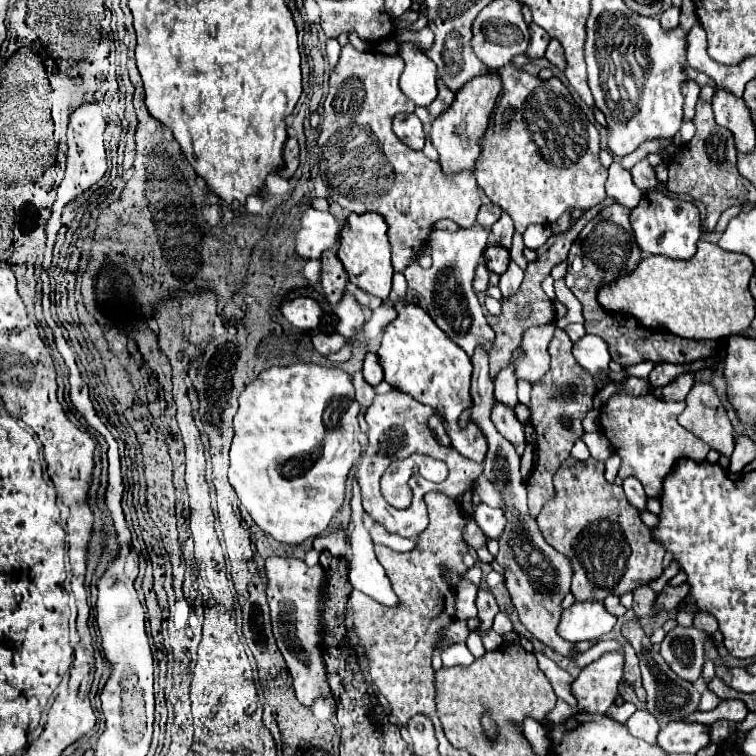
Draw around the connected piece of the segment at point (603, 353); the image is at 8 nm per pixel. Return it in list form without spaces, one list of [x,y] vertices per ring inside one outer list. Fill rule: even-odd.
[[[585,335],[577,343],[573,343],[575,361],[599,383],[609,381],[609,363],[611,355],[607,351],[607,343],[601,337]]]

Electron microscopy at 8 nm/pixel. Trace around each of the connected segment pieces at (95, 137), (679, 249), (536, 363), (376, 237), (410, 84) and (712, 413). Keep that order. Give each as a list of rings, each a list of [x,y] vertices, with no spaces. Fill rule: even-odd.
[[[83,103],[81,107],[77,107],[71,117],[69,117],[69,129],[67,129],[67,141],[69,141],[69,149],[67,149],[66,171],[63,183],[57,189],[57,199],[53,203],[53,215],[47,221],[45,231],[59,231],[59,217],[61,217],[61,209],[75,199],[81,191],[89,189],[93,183],[97,183],[105,171],[107,171],[107,161],[105,161],[105,147],[103,147],[103,131],[105,131],[105,119],[101,115],[101,109],[95,107],[95,103]]]
[[[647,191],[639,205],[631,209],[631,227],[643,255],[665,255],[671,259],[691,259],[701,235],[699,211],[691,201],[671,199],[661,191]]]
[[[541,325],[541,327],[529,327],[525,331],[519,345],[521,357],[513,361],[517,379],[523,379],[535,385],[535,381],[545,375],[545,371],[549,369],[547,345],[549,345],[553,329],[555,329],[553,325]]]
[[[349,213],[347,221],[339,231],[339,249],[337,257],[343,263],[343,269],[349,275],[349,281],[361,287],[363,291],[377,295],[379,299],[387,299],[391,291],[391,249],[387,245],[387,223],[379,213]]]
[[[411,43],[399,45],[399,55],[405,61],[401,75],[401,91],[419,107],[427,107],[437,97],[435,63]]]
[[[695,383],[685,397],[685,403],[679,425],[707,441],[711,449],[717,449],[721,455],[731,455],[735,445],[733,427],[715,387],[711,383]]]

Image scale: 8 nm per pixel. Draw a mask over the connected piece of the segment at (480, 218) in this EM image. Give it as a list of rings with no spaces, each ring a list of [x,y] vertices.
[[[489,203],[489,205],[481,205],[479,215],[477,215],[477,223],[489,229],[489,227],[501,217],[501,211],[503,211],[503,209],[501,209],[499,205],[493,205],[493,203]]]

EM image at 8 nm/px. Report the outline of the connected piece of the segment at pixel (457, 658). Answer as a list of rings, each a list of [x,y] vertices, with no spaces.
[[[457,643],[451,645],[447,649],[441,651],[441,659],[445,667],[455,667],[455,665],[471,665],[475,661],[475,657],[471,655],[471,651],[467,649],[465,643]]]

